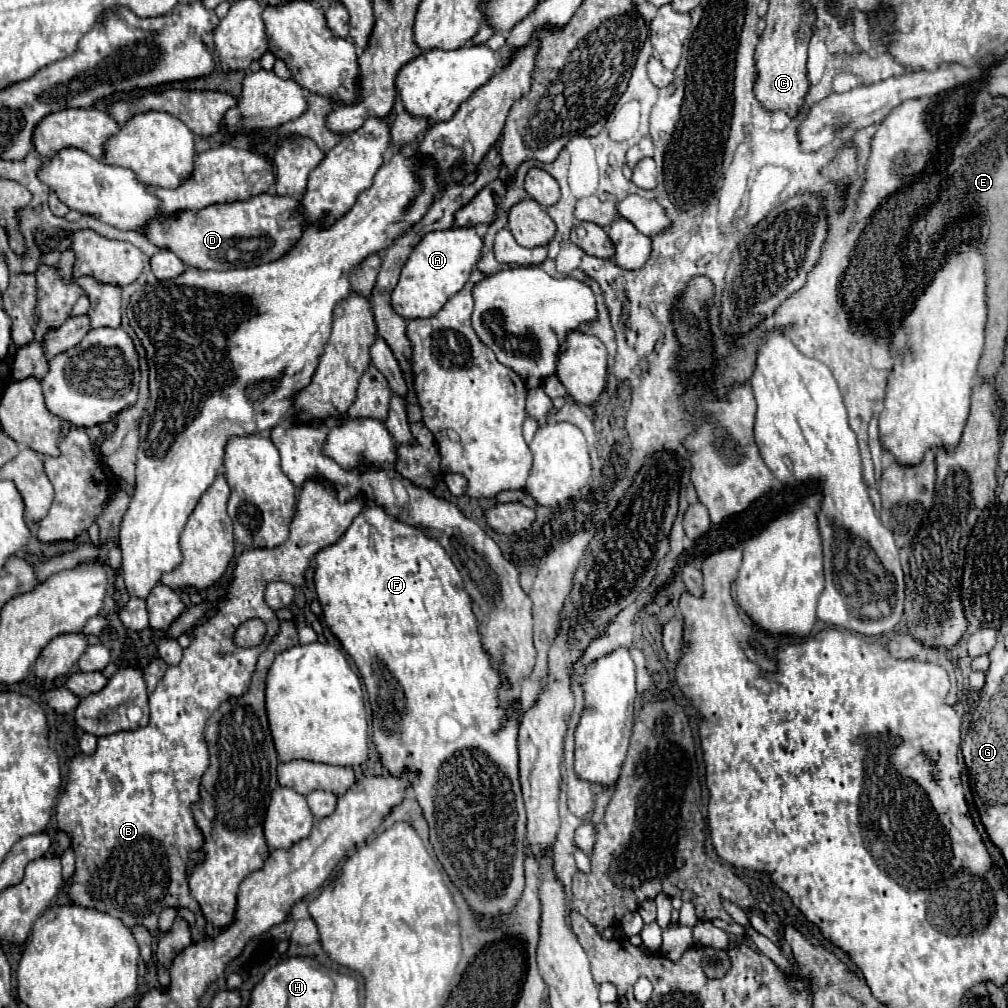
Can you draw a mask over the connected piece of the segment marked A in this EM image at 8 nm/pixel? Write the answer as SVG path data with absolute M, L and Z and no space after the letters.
M455 227L447 231L433 231L425 235L409 255L397 287L391 293L391 307L403 319L433 317L449 297L453 297L467 283L473 267L481 259L483 239L473 227Z

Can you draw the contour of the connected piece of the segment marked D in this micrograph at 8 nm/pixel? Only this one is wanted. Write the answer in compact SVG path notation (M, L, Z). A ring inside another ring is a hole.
M263 193L247 201L209 205L197 213L183 211L175 217L161 219L161 223L153 223L153 227L143 233L151 239L151 243L163 249L171 249L187 267L215 271L235 269L237 265L253 267L277 261L295 247L305 229L305 217L299 207L301 201L295 197ZM287 209L293 213L293 221L289 219L289 227L279 223L281 213L285 213Z

